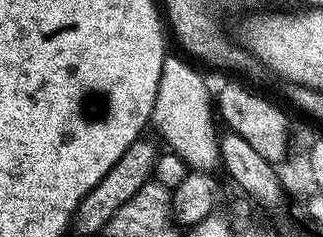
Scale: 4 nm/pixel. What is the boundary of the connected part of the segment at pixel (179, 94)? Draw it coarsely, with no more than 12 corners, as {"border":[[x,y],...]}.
{"border":[[166,56],[151,125],[188,163],[221,164],[215,101],[184,56]]}

